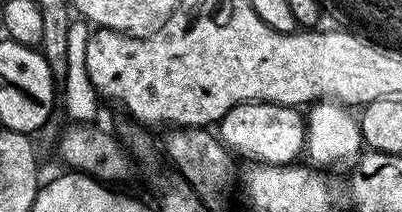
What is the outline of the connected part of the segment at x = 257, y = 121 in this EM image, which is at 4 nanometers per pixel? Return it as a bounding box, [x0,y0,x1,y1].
[216,102,306,166]

